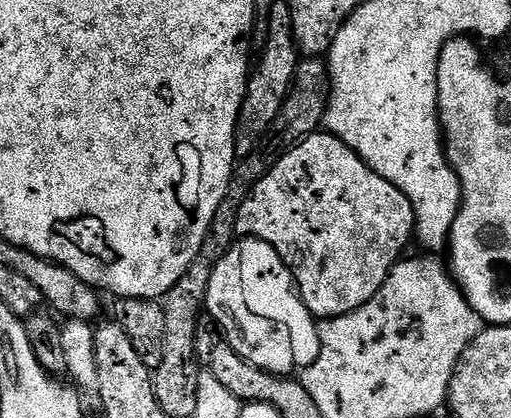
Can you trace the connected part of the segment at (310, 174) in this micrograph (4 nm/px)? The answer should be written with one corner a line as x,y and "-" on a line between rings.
328,132
310,134
309,137
304,138
296,146
292,146
290,150
286,150
277,159
277,163
263,176
263,180
259,180
259,184
255,184
253,191
245,195
239,208
235,227
238,235
246,238
258,238
258,240
265,241
275,248
275,252
285,261
287,268
296,279
297,289
303,292
306,307
317,320
338,318
344,314
350,314
363,308
363,304
370,302
375,296
375,292
379,292
379,288
383,288
383,284
394,266
402,261
403,255
406,253
404,250
408,248
409,241
411,243
414,241
416,229
415,212
411,208
411,200
407,200
407,196
403,196
403,192
399,192
399,188
395,188
395,184
387,184
387,180
383,180
383,176
379,176
379,172
372,170
354,150
347,148
347,144
343,144
343,140
339,140

